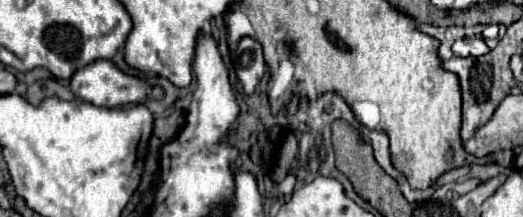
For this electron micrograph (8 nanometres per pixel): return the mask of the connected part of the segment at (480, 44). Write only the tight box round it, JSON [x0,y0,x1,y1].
[451,38,489,58]

